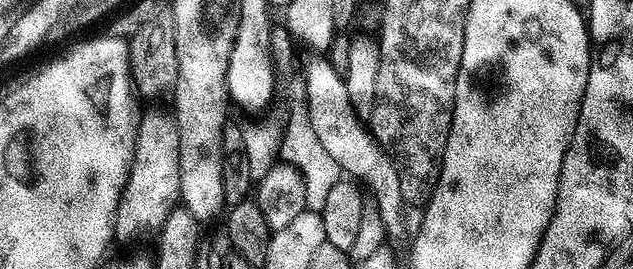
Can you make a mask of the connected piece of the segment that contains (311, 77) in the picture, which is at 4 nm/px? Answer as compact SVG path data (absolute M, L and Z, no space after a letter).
M314 57L306 63L300 72L306 82L306 103L308 115L311 117L317 140L332 153L336 164L347 176L353 177L359 184L374 190L372 202L380 209L380 217L384 220L384 229L391 240L402 239L406 235L406 210L408 204L404 193L400 193L400 173L390 156L382 150L382 146L364 126L363 120L352 109L352 101L348 101L348 89L343 72L333 66L329 58Z

